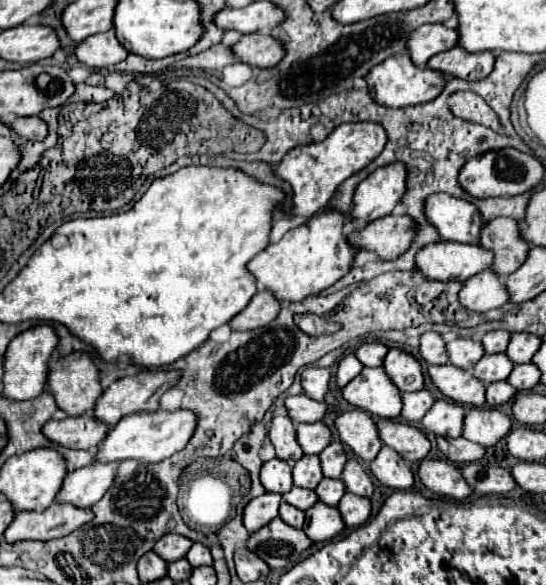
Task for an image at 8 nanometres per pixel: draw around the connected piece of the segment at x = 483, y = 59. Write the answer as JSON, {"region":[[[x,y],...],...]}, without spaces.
{"region":[[[454,47],[430,57],[426,67],[464,81],[480,81],[492,73],[494,55],[490,51],[480,51],[478,55],[466,55],[466,51]]]}

